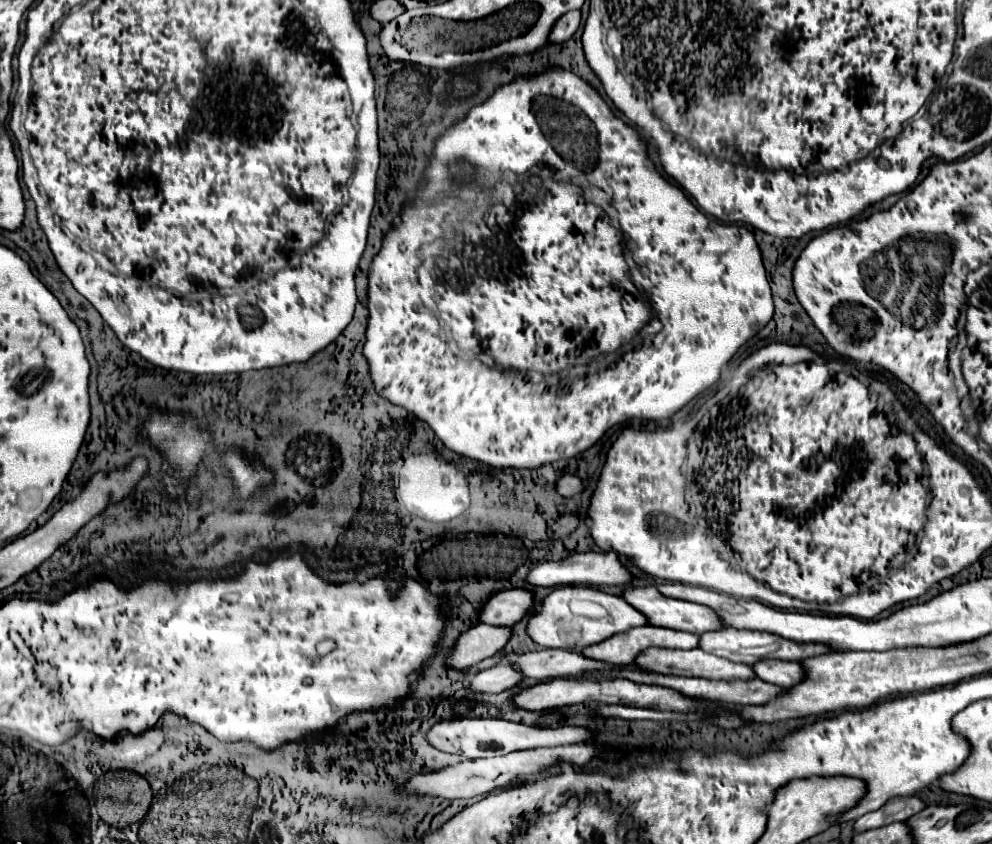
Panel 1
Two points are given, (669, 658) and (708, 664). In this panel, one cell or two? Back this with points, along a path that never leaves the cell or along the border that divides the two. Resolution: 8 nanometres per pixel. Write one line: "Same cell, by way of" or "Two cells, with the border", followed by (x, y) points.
Same cell, by way of (689, 663)

